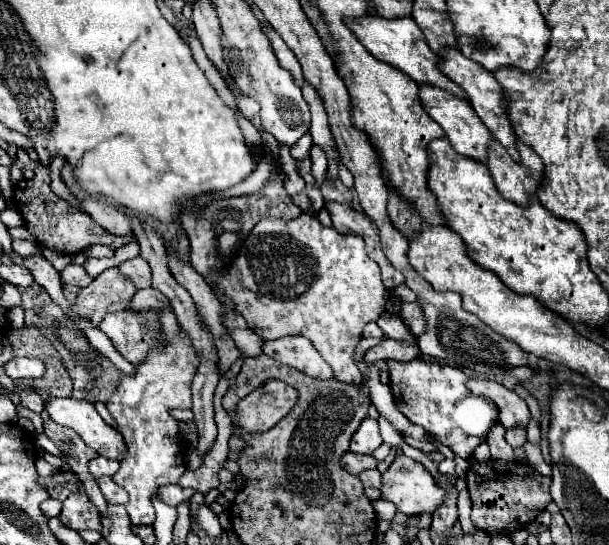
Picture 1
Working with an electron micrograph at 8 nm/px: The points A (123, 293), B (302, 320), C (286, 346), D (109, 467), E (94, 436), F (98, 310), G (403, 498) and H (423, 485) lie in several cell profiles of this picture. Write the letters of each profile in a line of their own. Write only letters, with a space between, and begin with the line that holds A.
A F
B
C
D
E
G H

